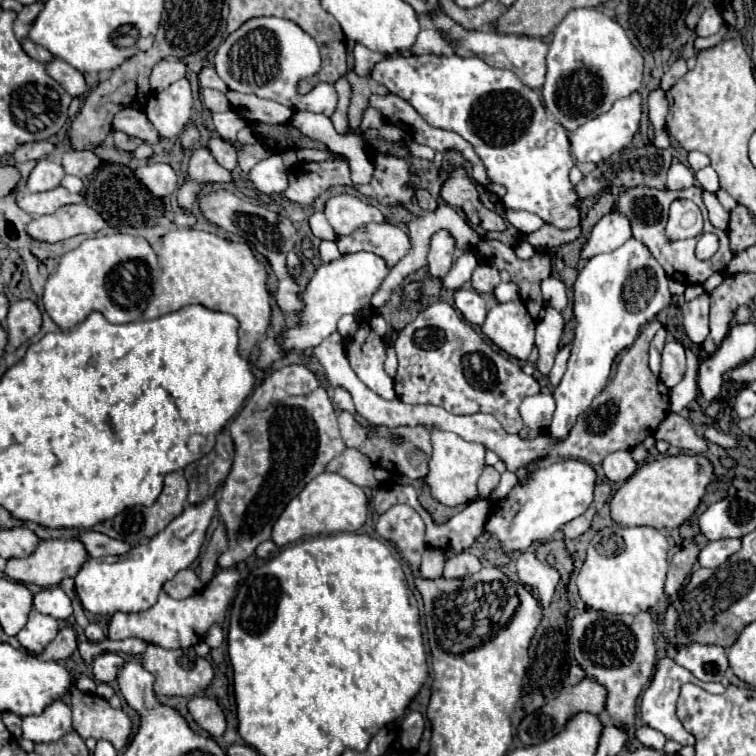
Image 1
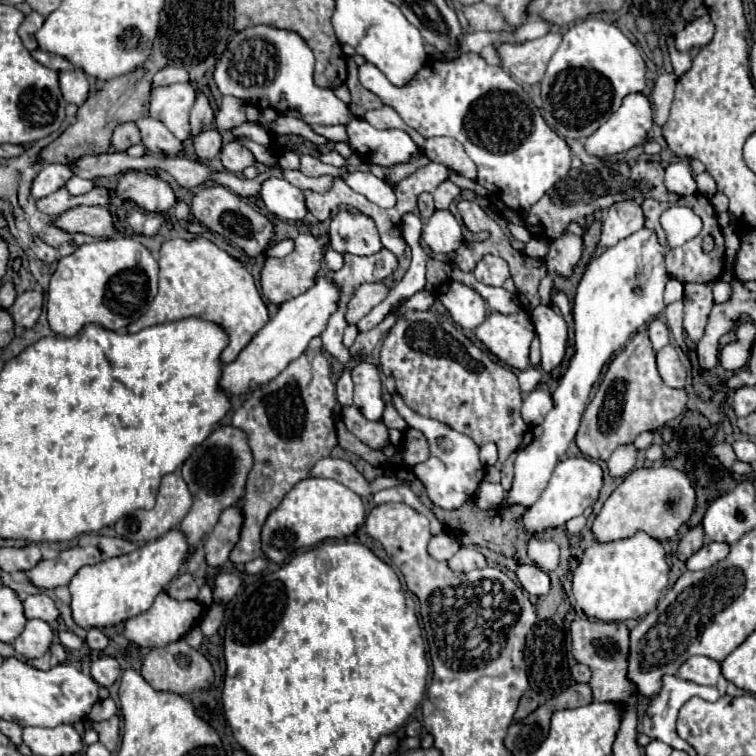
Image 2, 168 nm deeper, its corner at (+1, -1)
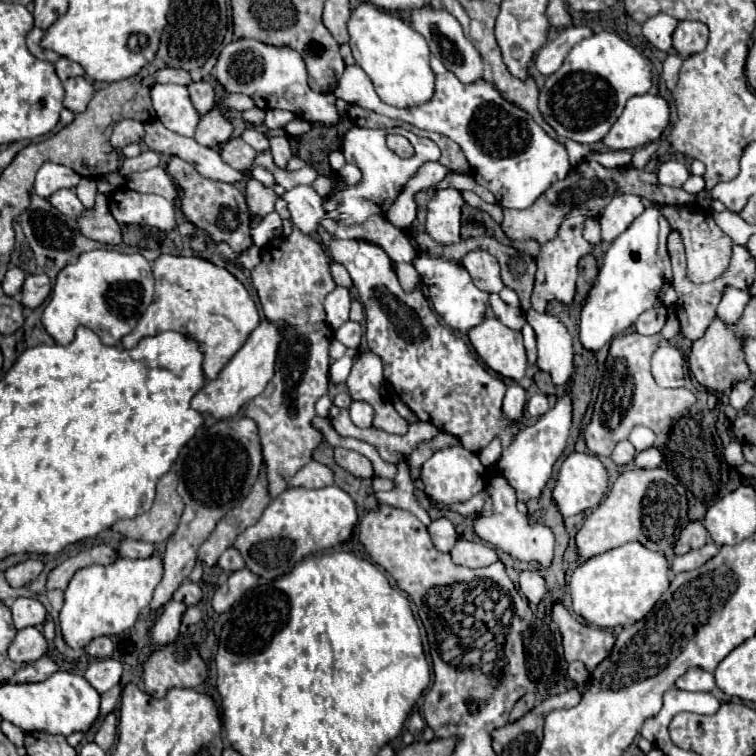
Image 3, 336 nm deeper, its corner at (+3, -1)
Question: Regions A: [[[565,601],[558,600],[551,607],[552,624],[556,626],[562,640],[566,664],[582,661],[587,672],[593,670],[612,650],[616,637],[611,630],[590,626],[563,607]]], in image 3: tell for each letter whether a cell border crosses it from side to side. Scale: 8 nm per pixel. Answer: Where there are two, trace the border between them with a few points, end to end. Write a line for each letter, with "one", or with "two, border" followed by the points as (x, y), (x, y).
A: one

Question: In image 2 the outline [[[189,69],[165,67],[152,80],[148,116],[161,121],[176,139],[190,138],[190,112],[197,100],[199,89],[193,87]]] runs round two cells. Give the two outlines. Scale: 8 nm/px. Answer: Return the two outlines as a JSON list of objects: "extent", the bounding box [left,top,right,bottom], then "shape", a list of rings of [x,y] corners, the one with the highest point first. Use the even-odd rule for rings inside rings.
[{"extent":[152,66,192,87],"shape":[[[178,66],[165,67],[158,71],[153,77],[152,87],[160,87],[164,85],[172,85],[175,83],[184,83],[192,81],[192,78],[187,75],[190,73],[189,69]]]},{"extent":[148,81,199,142],"shape":[[[193,81],[184,83],[175,83],[172,85],[164,85],[155,87],[150,92],[150,106],[148,108],[148,116],[161,121],[171,133],[173,133],[176,139],[183,142],[184,139],[190,138],[190,112],[193,104],[197,100],[197,94],[199,89],[193,87]]]}]

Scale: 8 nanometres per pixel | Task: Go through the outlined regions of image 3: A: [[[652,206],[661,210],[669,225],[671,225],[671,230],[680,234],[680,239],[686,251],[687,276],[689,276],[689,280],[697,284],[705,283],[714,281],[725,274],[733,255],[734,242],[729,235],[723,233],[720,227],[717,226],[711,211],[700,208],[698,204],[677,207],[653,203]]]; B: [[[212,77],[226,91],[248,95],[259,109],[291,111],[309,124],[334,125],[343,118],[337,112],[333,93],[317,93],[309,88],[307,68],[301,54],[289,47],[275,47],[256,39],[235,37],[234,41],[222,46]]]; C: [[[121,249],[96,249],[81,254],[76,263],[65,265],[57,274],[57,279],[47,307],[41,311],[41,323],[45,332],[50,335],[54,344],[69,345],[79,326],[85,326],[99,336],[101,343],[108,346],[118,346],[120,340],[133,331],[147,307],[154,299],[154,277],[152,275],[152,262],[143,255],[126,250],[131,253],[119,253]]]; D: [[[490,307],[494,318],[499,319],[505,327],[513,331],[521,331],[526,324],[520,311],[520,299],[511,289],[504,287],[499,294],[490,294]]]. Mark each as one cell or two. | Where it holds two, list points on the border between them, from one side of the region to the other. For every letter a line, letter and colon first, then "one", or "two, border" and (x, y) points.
A: one
B: one
C: one
D: two, border (499, 294), (498, 296), (508, 306), (514, 307), (519, 311)

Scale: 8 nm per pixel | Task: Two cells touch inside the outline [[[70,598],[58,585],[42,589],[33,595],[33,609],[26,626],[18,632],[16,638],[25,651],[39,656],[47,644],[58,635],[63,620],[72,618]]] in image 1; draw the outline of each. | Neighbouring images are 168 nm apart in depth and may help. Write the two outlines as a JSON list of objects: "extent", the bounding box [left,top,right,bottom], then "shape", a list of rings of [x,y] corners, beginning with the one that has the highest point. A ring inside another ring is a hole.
[{"extent":[33,585,73,623],"shape":[[[58,585],[42,589],[40,592],[33,595],[33,609],[38,610],[40,614],[46,614],[46,616],[54,618],[54,620],[59,621],[60,623],[66,623],[63,622],[63,620],[66,620],[66,618],[70,620],[73,614],[70,598],[68,598],[67,594],[64,593],[64,590],[60,589]]]},{"extent":[16,609,61,656],"shape":[[[32,609],[26,626],[18,632],[16,638],[22,644],[25,651],[39,656],[46,649],[47,644],[58,635],[61,623],[46,614],[40,614],[38,610]]]}]

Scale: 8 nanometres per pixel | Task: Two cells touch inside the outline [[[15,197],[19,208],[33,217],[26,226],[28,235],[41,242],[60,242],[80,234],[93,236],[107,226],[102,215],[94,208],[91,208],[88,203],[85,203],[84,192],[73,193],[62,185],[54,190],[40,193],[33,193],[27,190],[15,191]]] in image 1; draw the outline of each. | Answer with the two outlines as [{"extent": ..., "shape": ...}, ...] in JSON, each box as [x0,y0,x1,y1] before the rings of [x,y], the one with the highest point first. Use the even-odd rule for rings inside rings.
[{"extent":[15,185,86,217],"shape":[[[62,185],[54,190],[40,193],[27,190],[15,191],[15,197],[19,208],[31,214],[32,217],[54,214],[62,206],[86,201],[84,192],[73,193]]]},{"extent":[26,203,106,243],"shape":[[[78,203],[62,206],[54,214],[33,217],[26,231],[36,240],[55,243],[80,234],[93,236],[106,226],[97,210],[88,203]]]}]

